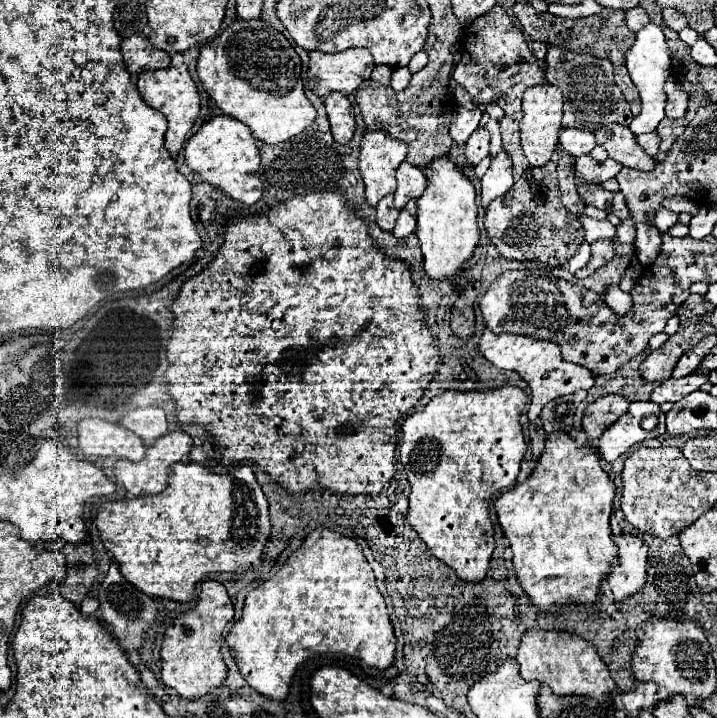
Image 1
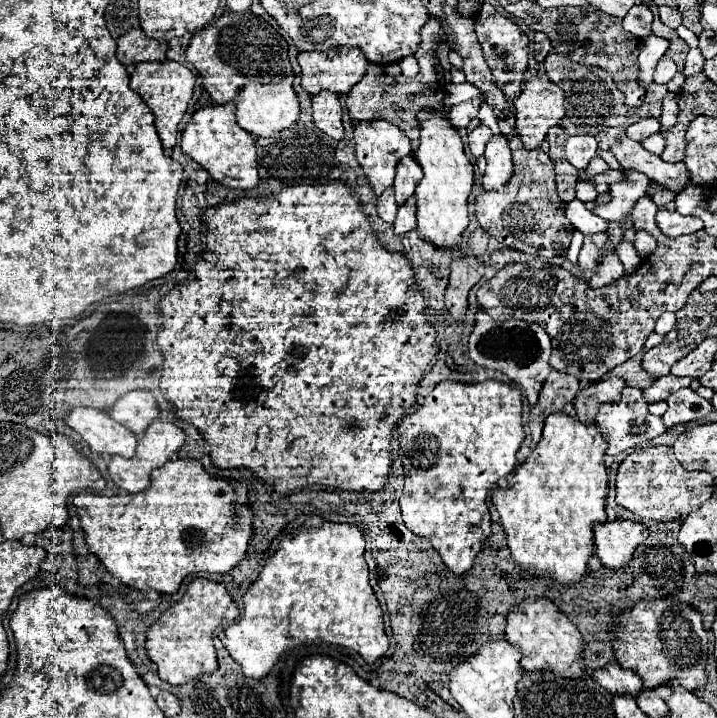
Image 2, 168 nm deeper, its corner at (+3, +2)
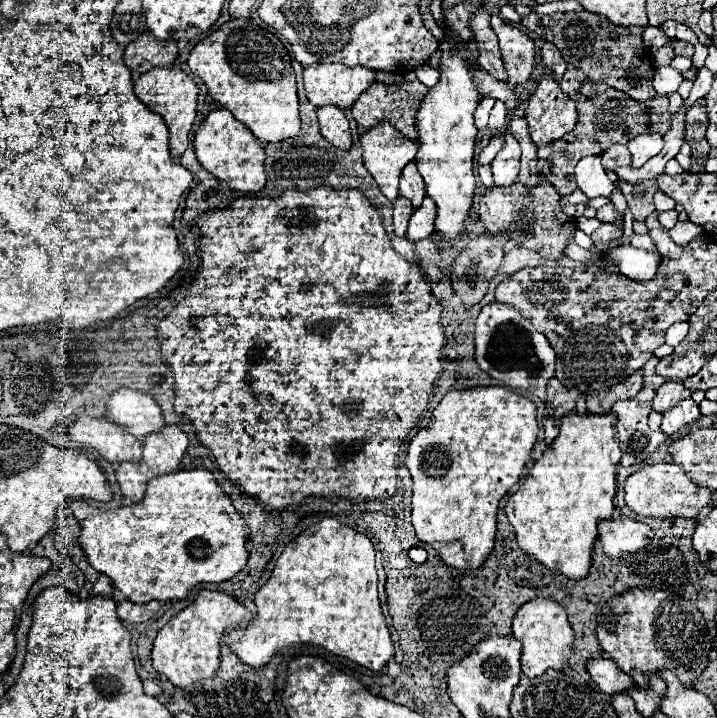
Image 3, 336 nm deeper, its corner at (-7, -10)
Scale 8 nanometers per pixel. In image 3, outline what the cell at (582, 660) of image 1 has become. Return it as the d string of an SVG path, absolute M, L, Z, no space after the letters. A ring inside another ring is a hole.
M535 598L525 602L515 618L513 618L513 636L521 640L521 670L525 676L535 678L543 674L547 668L563 670L569 660L569 652L573 646L573 630L567 622L567 612L561 604L551 598Z

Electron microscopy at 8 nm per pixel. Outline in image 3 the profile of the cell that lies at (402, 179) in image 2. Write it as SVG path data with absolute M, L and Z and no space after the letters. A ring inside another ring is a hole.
M411 162L411 164L407 164L407 166L403 168L399 192L401 192L401 196L409 198L415 208L419 208L419 204L423 202L423 198L425 198L425 188L423 188L423 178L419 176L419 170L415 168L415 162Z

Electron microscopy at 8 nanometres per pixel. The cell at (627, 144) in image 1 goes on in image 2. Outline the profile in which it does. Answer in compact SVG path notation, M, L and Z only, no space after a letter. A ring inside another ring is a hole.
M603 128L597 136L599 148L613 152L619 160L621 168L643 172L649 180L663 184L665 188L673 190L675 194L685 188L687 182L687 168L685 164L667 164L659 156L647 152L639 142L629 140L625 130L621 128Z

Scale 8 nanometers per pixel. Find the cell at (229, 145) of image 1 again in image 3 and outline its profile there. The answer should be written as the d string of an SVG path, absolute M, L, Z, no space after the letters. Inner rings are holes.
M217 108L209 112L209 116L201 122L195 140L195 154L197 160L205 170L209 170L215 178L229 184L231 190L243 192L243 194L255 194L265 186L265 152L261 142L243 126L243 122L235 120L235 116L225 110Z

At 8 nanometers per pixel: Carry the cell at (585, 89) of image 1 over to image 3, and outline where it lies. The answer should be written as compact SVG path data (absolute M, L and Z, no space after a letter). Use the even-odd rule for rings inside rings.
M569 68L563 74L563 80L559 86L571 100L575 100L577 112L579 112L579 122L567 136L563 136L561 140L551 144L549 158L541 162L541 174L545 176L545 180L549 180L555 186L555 190L561 196L567 196L569 192L577 189L573 168L583 156L603 154L613 144L627 144L629 140L633 140L639 134L647 134L647 132L665 134L669 128L671 116L667 110L669 108L667 96L657 94L655 98L647 100L645 112L643 112L641 104L635 102L631 96L627 96L625 92L619 92L607 84L591 82L585 76L585 72L579 68Z

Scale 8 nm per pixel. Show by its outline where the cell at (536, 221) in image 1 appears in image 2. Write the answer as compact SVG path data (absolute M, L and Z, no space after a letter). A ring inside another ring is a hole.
M517 134L507 136L507 140L513 152L513 176L503 188L481 192L477 196L475 216L481 228L489 236L497 238L503 246L543 258L565 256L575 228L569 224L565 216L565 204L557 196L553 162L543 150L529 152Z

